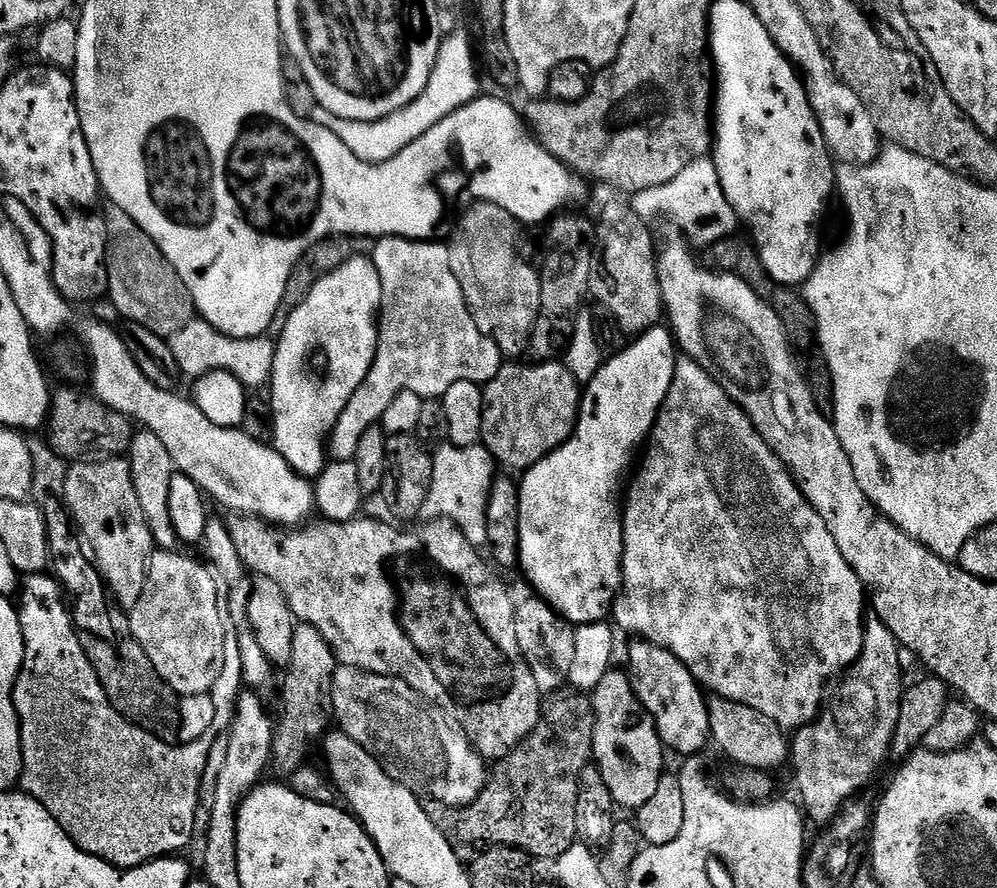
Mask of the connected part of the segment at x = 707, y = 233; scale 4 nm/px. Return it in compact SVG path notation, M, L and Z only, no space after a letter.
M701 158L690 162L680 174L675 175L674 178L670 178L665 184L635 193L635 195L631 197L630 203L632 209L636 211L645 222L651 221L651 216L665 216L666 219L673 220L673 222L685 232L681 233L686 237L689 245L696 247L697 244L701 250L711 248L714 242L718 242L724 236L733 235L738 228L736 211L734 210L734 206L730 206L730 202L722 190L722 182L718 178L716 161L712 158Z

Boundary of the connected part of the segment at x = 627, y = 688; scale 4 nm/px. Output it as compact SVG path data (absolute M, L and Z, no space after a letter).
M609 670L591 693L596 711L596 729L592 754L594 765L601 772L602 782L612 795L613 805L629 810L641 808L654 794L664 768L666 748L660 741L656 724L642 702L635 696L627 671Z

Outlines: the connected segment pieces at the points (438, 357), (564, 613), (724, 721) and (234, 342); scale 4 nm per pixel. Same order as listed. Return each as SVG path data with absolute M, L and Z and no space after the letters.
M386 236L377 239L375 244L376 249L370 252L370 258L378 270L378 278L382 278L376 353L362 386L354 390L350 402L346 402L346 410L338 414L338 422L328 437L326 452L332 460L355 461L362 434L366 434L370 426L383 421L386 406L390 406L390 402L394 402L398 394L413 392L425 398L443 398L454 382L474 382L485 386L498 374L502 365L500 347L490 338L486 338L486 334L482 334L482 330L474 326L474 318L470 318L462 286L458 286L458 278L454 278L454 270L450 270L447 243Z
M657 326L639 333L633 340L636 340L633 344L631 342L615 354L609 355L612 357L609 360L607 357L601 363L598 374L594 374L594 378L583 389L580 398L579 420L576 422L576 428L573 430L572 436L560 448L554 449L552 453L525 471L522 476L524 480L519 481L521 502L519 571L524 571L525 578L532 583L531 591L539 596L541 600L546 601L557 614L571 622L573 626L603 624L613 615L616 597L620 594L620 586L624 579L624 571L622 570L622 562L624 561L624 517L618 500L616 504L616 491L620 488L620 475L623 474L624 467L628 464L628 459L635 454L636 447L638 447L638 452L641 445L647 441L652 427L656 425L656 416L660 413L662 405L664 405L666 394L674 382L678 348L674 343L671 331L667 327Z
M712 696L707 703L711 739L732 759L729 761L733 765L776 770L783 760L785 763L789 759L790 740L785 729L766 718L766 714L758 714L758 710L750 710L750 706L742 706L721 696Z
M193 318L177 329L173 336L167 337L170 354L178 362L181 377L199 378L221 370L234 374L244 384L245 389L260 388L269 383L274 370L276 357L275 343L267 335L263 336L227 336L222 334L210 322L203 318Z

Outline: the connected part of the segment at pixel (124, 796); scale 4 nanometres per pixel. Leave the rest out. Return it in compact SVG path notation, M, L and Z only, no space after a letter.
M34 572L23 577L18 588L19 595L24 595L24 601L19 601L18 611L20 613L20 625L24 635L24 665L20 668L20 673L16 679L16 685L12 691L12 701L16 707L16 713L20 719L20 741L22 742L22 758L24 768L20 772L19 787L27 796L32 796L66 830L66 834L76 845L86 854L94 858L102 858L108 864L114 865L121 870L125 868L137 868L143 864L149 864L152 860L158 860L162 856L183 853L183 848L192 840L192 835L196 832L196 811L200 808L200 797L202 791L200 783L203 781L203 772L206 770L207 755L210 754L211 735L198 738L189 744L167 744L158 739L154 734L134 726L128 720L114 710L110 698L106 698L106 690L102 690L102 682L98 682L98 674L86 658L86 650L82 650L82 642L77 633L75 624L72 623L72 614L69 605L62 599L62 589L51 575L44 572Z

